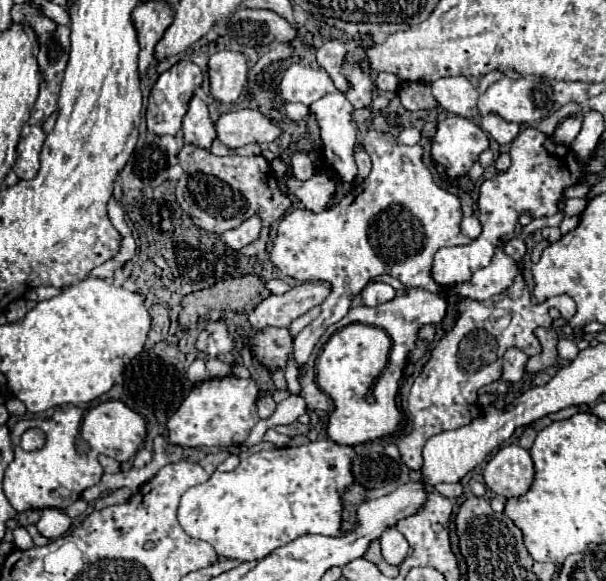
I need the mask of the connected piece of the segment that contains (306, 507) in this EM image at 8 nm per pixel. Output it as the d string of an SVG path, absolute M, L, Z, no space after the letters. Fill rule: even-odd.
M328 438L300 448L286 446L254 452L242 458L236 470L214 472L208 482L186 490L178 508L178 522L192 538L210 542L220 556L230 560L262 560L272 550L286 546L302 534L338 536L342 522L340 494L354 480L350 472L352 456L354 450L350 446L340 446Z

